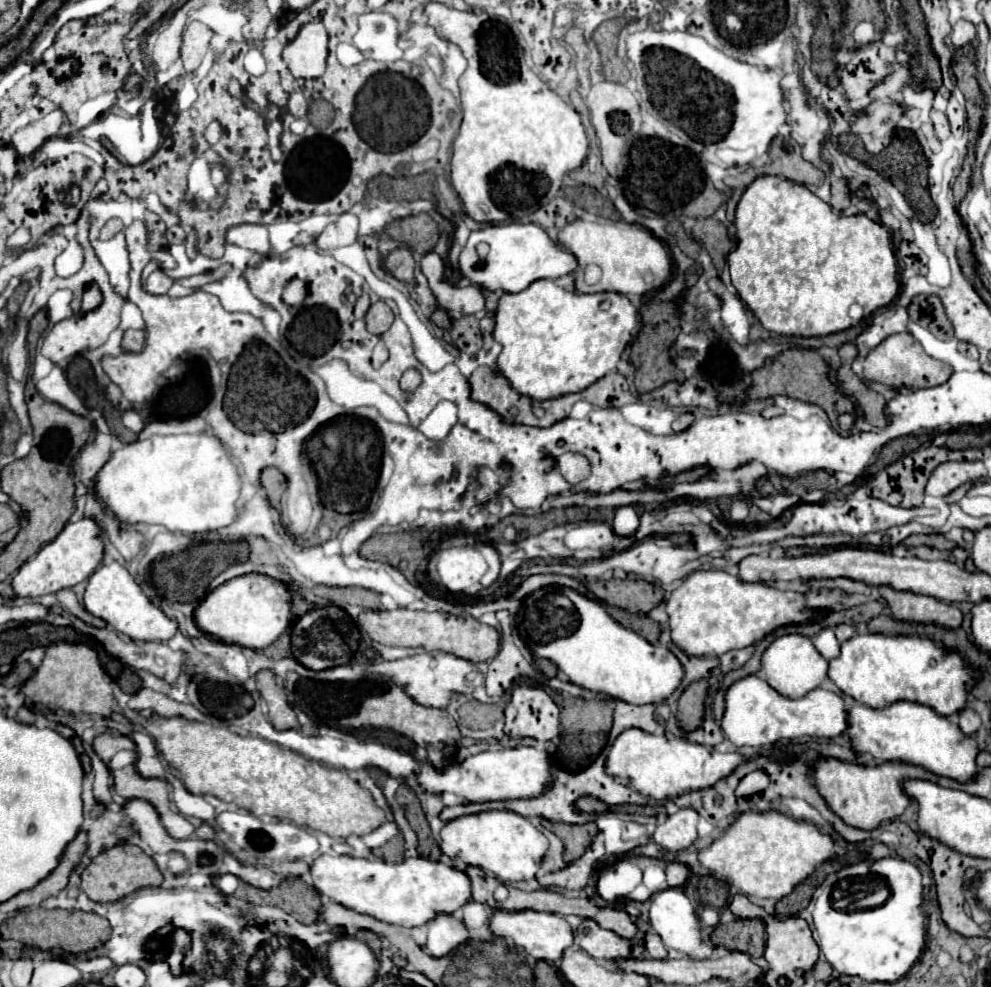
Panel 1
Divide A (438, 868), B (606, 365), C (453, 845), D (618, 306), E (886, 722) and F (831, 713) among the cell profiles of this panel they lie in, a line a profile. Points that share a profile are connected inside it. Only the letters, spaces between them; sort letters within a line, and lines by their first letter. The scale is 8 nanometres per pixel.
A
B D
C
E
F

